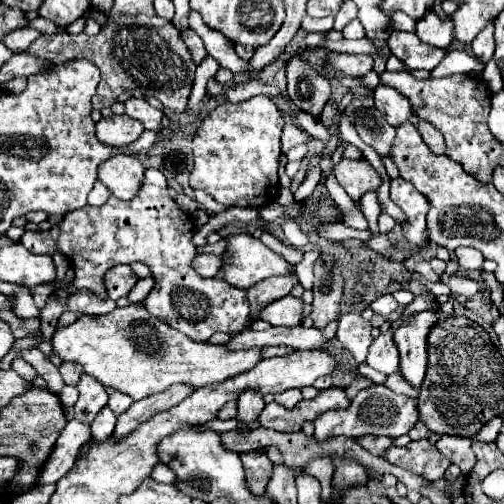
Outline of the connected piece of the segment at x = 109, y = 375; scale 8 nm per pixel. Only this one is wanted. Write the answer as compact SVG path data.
M129 304L125 308L115 308L113 312L105 316L81 316L77 322L73 322L67 328L59 328L53 334L53 350L61 360L71 360L83 366L85 374L97 378L103 386L113 386L125 394L129 394L133 400L147 398L151 394L163 392L163 388L171 384L191 384L195 388L217 384L227 380L229 376L237 376L241 372L251 370L261 360L261 348L249 348L239 352L229 352L225 346L213 346L209 342L195 342L189 340L185 334L173 330L169 324L149 316L145 308L137 308L135 304Z

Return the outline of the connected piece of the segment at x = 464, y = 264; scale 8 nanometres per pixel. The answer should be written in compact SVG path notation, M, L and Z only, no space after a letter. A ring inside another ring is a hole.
M461 246L455 250L455 254L457 254L457 262L459 262L461 270L469 272L469 270L477 270L483 266L483 256L475 248L463 248Z

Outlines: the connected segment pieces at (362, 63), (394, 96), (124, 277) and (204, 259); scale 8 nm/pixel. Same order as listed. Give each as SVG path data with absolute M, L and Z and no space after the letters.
M329 54L327 64L347 76L365 76L373 68L373 58L367 54Z
M381 84L375 90L375 108L395 128L397 128L397 124L403 124L405 120L409 120L413 114L411 104L405 96L401 96L401 94L397 94L397 90L393 90L389 86L381 86Z
M115 266L105 274L105 286L111 300L127 296L131 288L137 284L139 276L133 274L131 266Z
M201 254L193 260L193 268L203 278L213 278L221 268L221 256L215 254Z

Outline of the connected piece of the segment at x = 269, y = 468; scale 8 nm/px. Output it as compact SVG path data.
M261 450L241 452L239 456L245 468L245 484L249 484L249 490L253 490L255 496L261 496L273 472L273 462Z

